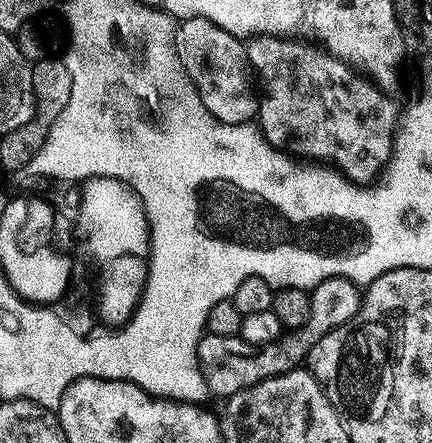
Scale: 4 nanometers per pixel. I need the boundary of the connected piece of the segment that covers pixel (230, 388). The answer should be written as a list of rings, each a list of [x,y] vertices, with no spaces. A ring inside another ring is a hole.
[[[329,278],[315,288],[310,289],[311,305],[309,320],[300,328],[284,331],[279,339],[271,344],[250,344],[238,336],[204,335],[199,342],[199,368],[207,383],[208,393],[212,397],[226,398],[261,382],[265,378],[280,376],[292,372],[306,361],[317,342],[325,338],[337,326],[345,326],[353,314],[357,314],[361,299],[360,285],[343,278]]]

